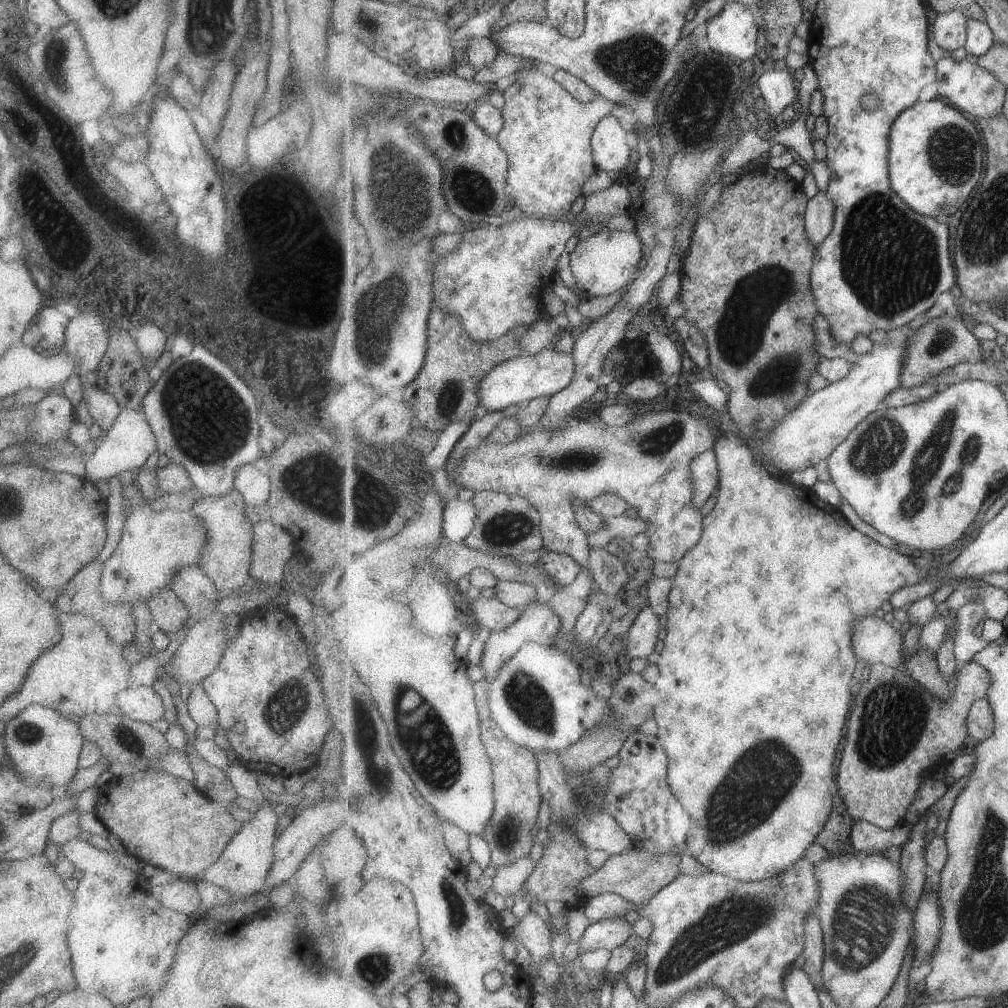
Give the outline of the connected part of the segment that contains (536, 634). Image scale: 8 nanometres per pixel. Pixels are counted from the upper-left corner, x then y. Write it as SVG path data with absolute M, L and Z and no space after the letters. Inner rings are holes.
M542 600L533 603L527 610L523 610L521 618L515 620L511 626L503 630L493 631L493 634L484 640L484 649L479 666L485 671L485 680L491 681L498 675L498 672L511 660L528 642L539 643L546 647L555 645L556 635L560 632L561 618L547 606Z

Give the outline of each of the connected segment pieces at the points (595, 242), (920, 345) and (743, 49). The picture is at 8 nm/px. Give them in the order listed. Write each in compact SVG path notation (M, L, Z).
M603 228L570 249L570 268L579 287L577 293L585 296L609 296L621 288L629 289L636 279L637 266L644 257L643 241L636 231L616 231Z
M952 309L942 315L930 319L917 329L906 341L906 355L903 361L902 386L910 389L925 384L928 378L939 371L958 365L959 363L981 363L984 356L984 342L975 338L970 330L970 323Z
M736 1L725 3L706 23L711 50L740 58L746 64L757 54L759 26L747 5Z

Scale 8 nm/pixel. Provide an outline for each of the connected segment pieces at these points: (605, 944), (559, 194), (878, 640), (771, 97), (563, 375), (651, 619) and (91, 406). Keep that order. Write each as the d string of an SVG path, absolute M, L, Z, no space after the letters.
M613 915L599 923L589 925L582 934L579 949L582 952L599 950L599 948L612 951L625 944L625 940L631 936L631 933L631 925L627 920Z
M535 65L517 72L503 88L506 98L502 108L503 130L495 138L507 152L510 162L508 186L511 202L522 210L523 215L542 215L551 218L570 218L573 202L583 194L583 184L597 172L592 147L592 134L603 118L613 112L615 103L607 97L597 96L590 103L577 100L554 78L537 72Z
M875 615L859 617L852 630L854 653L869 667L883 663L893 668L904 667L903 636L891 623Z
M785 67L782 71L770 70L762 74L758 80L765 109L769 118L779 116L787 106L797 107L798 82L794 78L794 70Z
M547 347L534 355L523 354L502 362L490 372L486 380L480 384L480 402L487 411L496 411L539 396L552 397L571 384L575 371L576 360L573 352L566 353L554 347Z
M651 605L646 606L635 619L628 632L628 646L625 648L632 658L647 658L655 652L655 646L663 638L665 630L662 621Z
M95 382L82 388L82 399L95 424L104 432L108 430L119 414L118 402L107 391L98 387Z

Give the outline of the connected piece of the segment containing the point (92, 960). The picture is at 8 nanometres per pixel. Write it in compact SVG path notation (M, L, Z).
M73 837L60 846L59 853L61 858L69 860L81 872L66 924L67 948L71 954L71 968L77 988L104 996L114 1007L119 1004L127 1006L139 996L152 997L157 994L167 982L179 939L191 925L189 917L155 900L150 895L151 886L143 874L119 866L111 851L95 848L91 843Z

